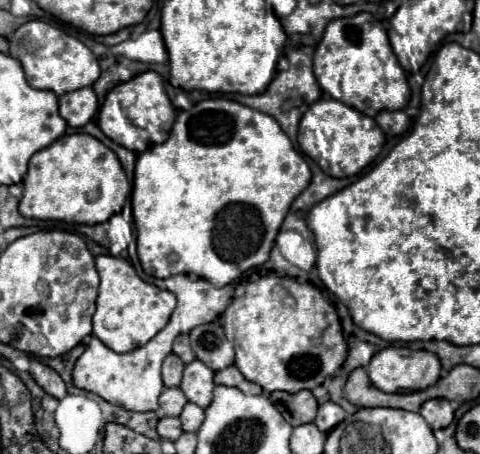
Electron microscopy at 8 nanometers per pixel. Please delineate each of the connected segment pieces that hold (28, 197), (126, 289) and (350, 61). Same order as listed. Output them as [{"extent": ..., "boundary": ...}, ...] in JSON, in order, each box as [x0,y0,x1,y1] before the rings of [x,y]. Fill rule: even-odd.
[{"extent":[19,132,131,224],"boundary":[[[77,132],[65,134],[51,146],[35,152],[29,172],[23,178],[23,198],[19,212],[37,220],[63,220],[73,224],[101,224],[121,212],[131,184],[119,164],[117,154],[97,138]]]},{"extent":[93,256,176,354],"boundary":[[[97,256],[97,272],[101,278],[97,310],[93,314],[93,336],[97,336],[107,348],[123,354],[147,344],[159,330],[165,328],[169,316],[176,307],[176,296],[168,290],[143,282],[135,268],[123,258]]]},{"extent":[313,12,409,118],"boundary":[[[369,12],[329,22],[315,50],[313,70],[323,92],[371,118],[383,110],[403,110],[409,102],[407,76],[397,64],[383,24]]]}]

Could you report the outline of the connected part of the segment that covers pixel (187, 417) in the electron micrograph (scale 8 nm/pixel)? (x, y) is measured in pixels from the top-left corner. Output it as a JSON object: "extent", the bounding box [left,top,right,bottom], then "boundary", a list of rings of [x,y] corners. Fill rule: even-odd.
{"extent":[181,404,205,432],"boundary":[[[187,404],[185,408],[183,408],[183,412],[181,412],[181,422],[183,422],[183,430],[185,432],[197,432],[199,430],[199,426],[203,424],[203,420],[205,420],[205,410],[203,408],[199,408],[197,404]]]}

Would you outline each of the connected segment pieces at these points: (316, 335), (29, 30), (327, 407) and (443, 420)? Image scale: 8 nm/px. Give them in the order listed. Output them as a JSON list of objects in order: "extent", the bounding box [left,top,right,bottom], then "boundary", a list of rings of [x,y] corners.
[{"extent":[223,272,347,392],"boundary":[[[274,272],[249,282],[245,294],[235,298],[223,314],[223,328],[227,340],[235,346],[235,366],[241,374],[259,384],[265,392],[299,392],[313,390],[323,384],[325,378],[335,376],[337,368],[347,356],[347,344],[335,306],[323,298],[323,294],[309,281],[298,281],[292,277],[277,276]]]},{"extent":[9,20,101,96],"boundary":[[[33,20],[17,28],[17,32],[9,36],[9,44],[11,56],[23,64],[29,84],[39,90],[51,90],[57,96],[85,86],[93,86],[101,74],[97,58],[83,42],[41,20]]]},{"extent":[315,402,347,432],"boundary":[[[325,402],[325,404],[321,404],[319,406],[319,412],[317,412],[317,418],[315,418],[315,424],[317,424],[317,428],[321,428],[321,432],[331,432],[341,420],[345,420],[345,416],[347,416],[347,412],[339,406],[339,404],[335,404],[335,402]]]},{"extent":[419,398,453,430],"boundary":[[[435,398],[435,400],[427,400],[419,414],[427,420],[427,424],[433,428],[433,430],[439,430],[439,428],[445,428],[453,422],[453,404],[449,400],[443,400],[443,398]]]}]

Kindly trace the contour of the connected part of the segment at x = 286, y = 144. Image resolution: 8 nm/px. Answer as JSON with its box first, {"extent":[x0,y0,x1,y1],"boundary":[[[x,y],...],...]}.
{"extent":[131,98,309,288],"boundary":[[[227,98],[197,102],[191,110],[179,112],[167,142],[147,148],[137,158],[131,202],[143,270],[155,278],[197,274],[217,288],[231,284],[249,268],[269,260],[283,218],[309,180],[309,164],[273,116]]]}

